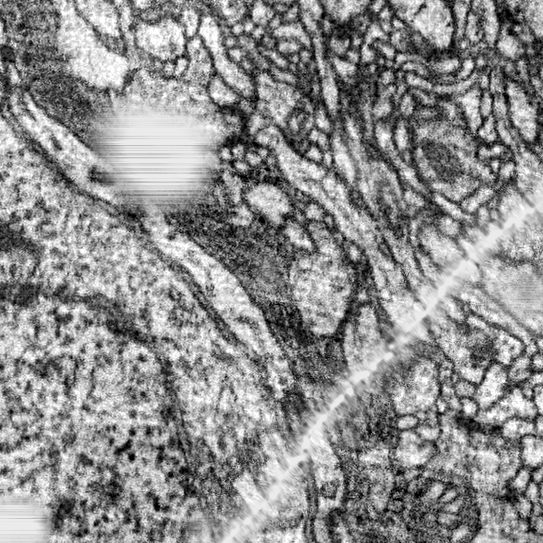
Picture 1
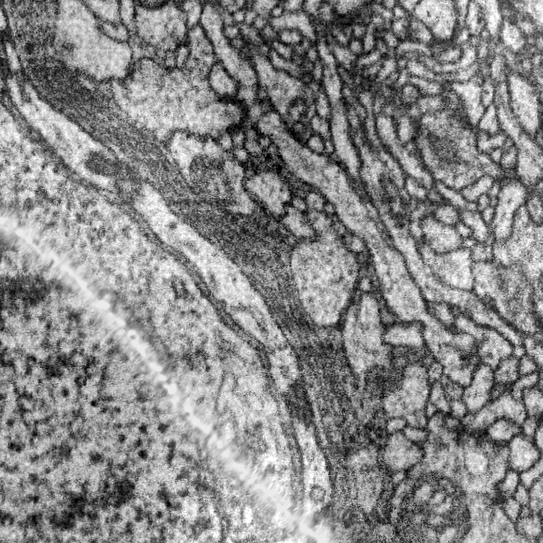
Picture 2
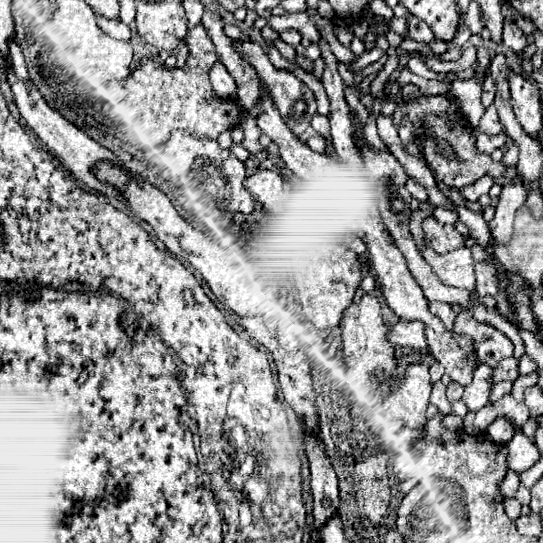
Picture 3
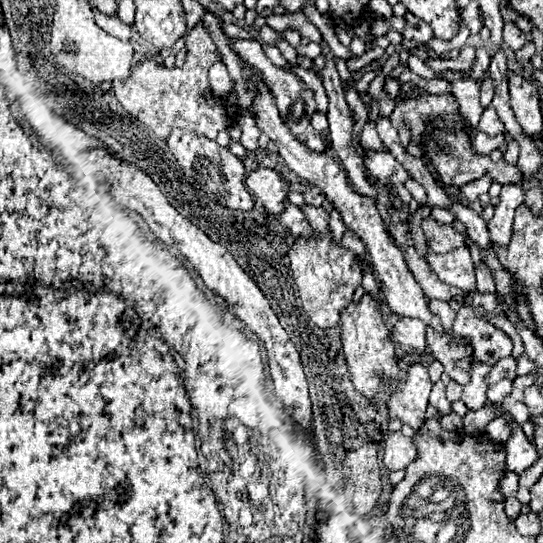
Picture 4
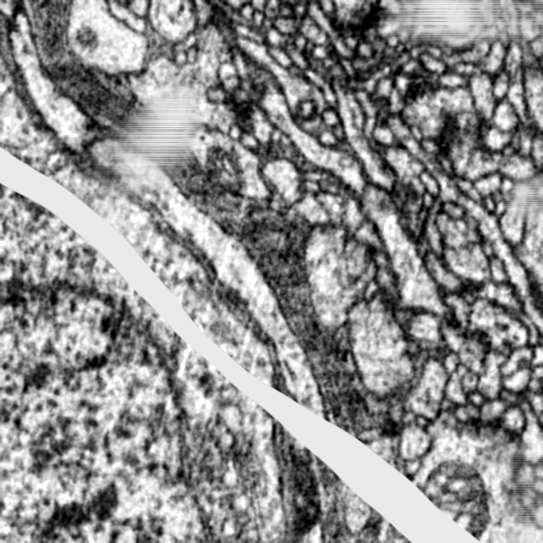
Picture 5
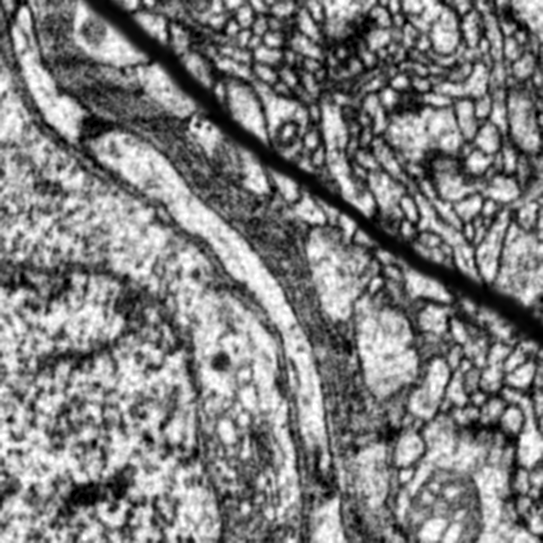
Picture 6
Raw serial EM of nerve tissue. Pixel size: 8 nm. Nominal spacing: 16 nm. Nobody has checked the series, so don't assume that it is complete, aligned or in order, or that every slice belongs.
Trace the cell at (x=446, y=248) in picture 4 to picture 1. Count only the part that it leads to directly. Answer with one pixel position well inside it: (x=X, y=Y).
(x=440, y=248)

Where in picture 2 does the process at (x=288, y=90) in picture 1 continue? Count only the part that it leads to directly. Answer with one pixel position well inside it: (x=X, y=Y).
(x=288, y=96)

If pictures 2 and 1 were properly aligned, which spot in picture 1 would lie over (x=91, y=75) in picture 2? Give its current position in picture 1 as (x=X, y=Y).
(x=89, y=85)

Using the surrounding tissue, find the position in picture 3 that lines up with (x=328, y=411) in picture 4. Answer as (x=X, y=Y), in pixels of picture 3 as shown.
(x=336, y=422)

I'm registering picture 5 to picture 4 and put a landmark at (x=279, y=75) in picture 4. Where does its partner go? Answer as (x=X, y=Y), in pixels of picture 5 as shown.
(x=287, y=76)

